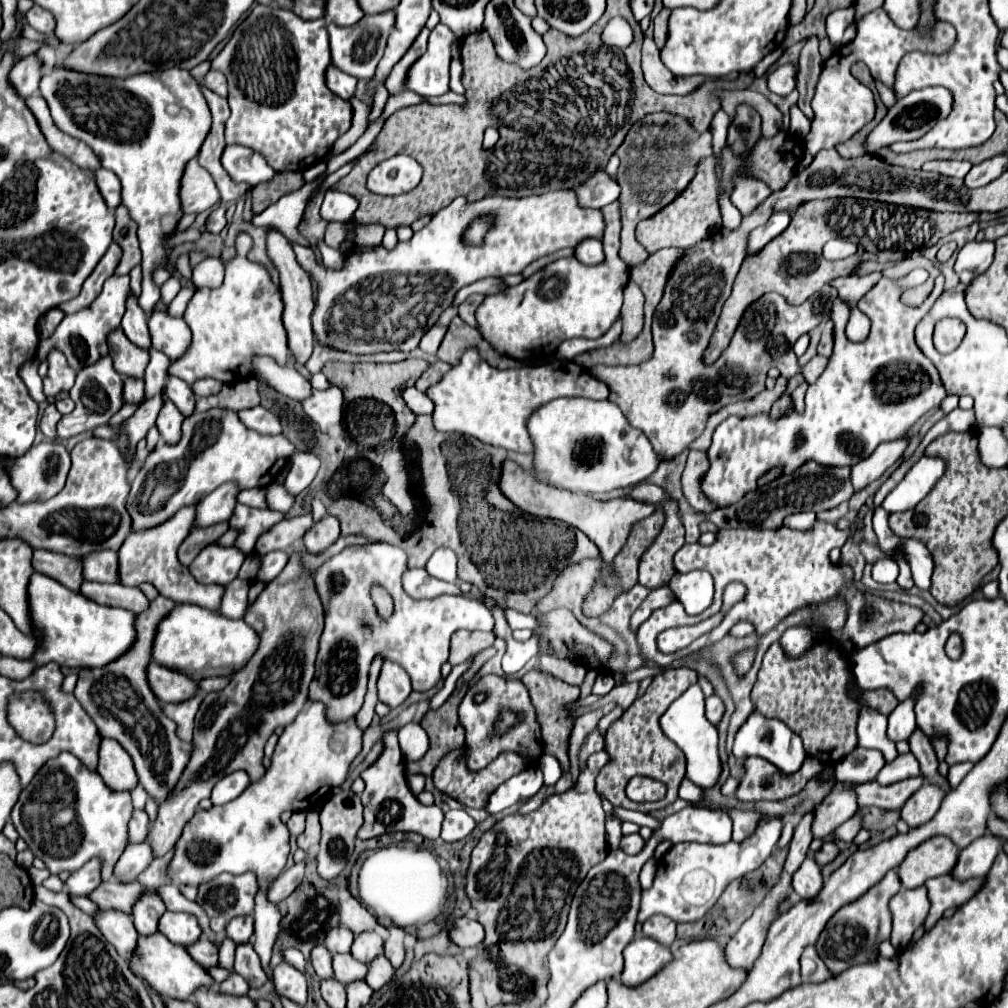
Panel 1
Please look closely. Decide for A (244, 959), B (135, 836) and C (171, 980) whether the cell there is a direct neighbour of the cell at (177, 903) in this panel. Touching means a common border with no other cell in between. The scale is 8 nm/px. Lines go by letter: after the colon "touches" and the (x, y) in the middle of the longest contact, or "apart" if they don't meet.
A: apart
B: apart
C: apart

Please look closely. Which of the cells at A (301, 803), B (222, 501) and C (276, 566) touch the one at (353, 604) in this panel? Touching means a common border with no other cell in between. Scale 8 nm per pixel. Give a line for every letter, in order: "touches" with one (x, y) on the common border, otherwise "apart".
A: touches (326, 712)
B: apart
C: apart

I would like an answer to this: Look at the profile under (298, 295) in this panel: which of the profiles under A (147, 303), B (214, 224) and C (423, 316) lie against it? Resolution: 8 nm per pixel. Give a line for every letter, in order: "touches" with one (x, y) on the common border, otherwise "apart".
A: apart
B: apart
C: touches (299, 263)

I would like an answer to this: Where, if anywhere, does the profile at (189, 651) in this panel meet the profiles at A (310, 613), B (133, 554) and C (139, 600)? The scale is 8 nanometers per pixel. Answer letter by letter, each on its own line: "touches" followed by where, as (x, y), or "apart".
A: touches (256, 647)
B: touches (200, 606)
C: apart

